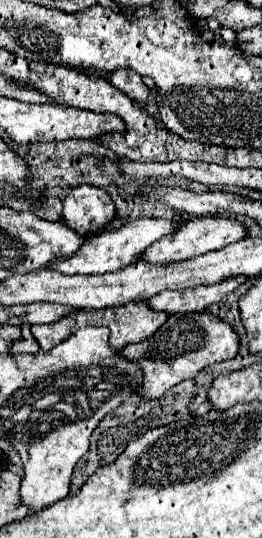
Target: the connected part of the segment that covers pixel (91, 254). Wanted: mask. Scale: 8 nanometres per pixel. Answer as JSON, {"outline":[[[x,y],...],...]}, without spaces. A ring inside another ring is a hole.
{"outline":[[[139,217],[135,221],[127,221],[121,227],[113,229],[113,231],[101,231],[99,235],[95,235],[93,239],[85,241],[83,247],[79,249],[79,253],[75,253],[69,259],[57,259],[51,267],[73,275],[73,273],[85,273],[85,275],[95,275],[95,273],[109,273],[109,271],[119,271],[127,265],[137,263],[143,257],[143,251],[153,245],[155,241],[167,237],[169,233],[175,233],[175,229],[179,229],[179,223],[175,223],[173,219],[153,219],[153,217]]]}

